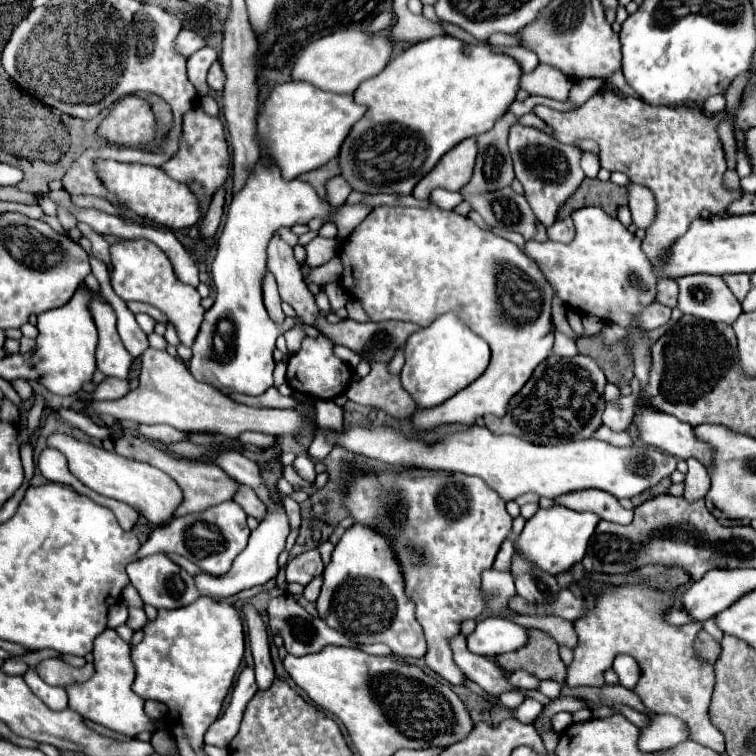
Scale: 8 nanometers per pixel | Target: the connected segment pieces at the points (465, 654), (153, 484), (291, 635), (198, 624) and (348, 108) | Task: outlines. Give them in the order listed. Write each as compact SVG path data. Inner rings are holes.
M463 633L449 639L449 647L453 651L453 657L459 669L477 685L481 685L487 693L501 695L503 691L513 691L513 687L507 681L507 675L497 667L495 661L491 661L489 657L477 657L467 651Z
M65 433L49 435L47 445L63 451L63 455L69 461L69 471L81 483L85 483L89 489L93 489L105 497L131 505L139 515L147 517L147 521L151 521L153 525L167 523L181 503L181 489L177 487L177 483L173 483L173 479L169 479L169 475L165 475L165 471L157 471L157 467L153 467L149 463L125 459L125 457L117 455L115 451L95 447L89 441L79 441Z
M283 593L279 597L273 597L267 605L267 615L269 615L269 629L277 635L283 637L285 641L285 649L291 655L309 655L309 653L317 653L327 645L345 645L345 647L355 647L355 643L351 643L345 635L341 635L341 631L333 631L329 629L329 625L317 617L317 615L309 615L289 593Z
M195 601L181 609L161 609L155 621L143 627L145 639L131 649L135 667L133 691L145 700L163 701L169 707L169 731L189 737L191 747L203 747L203 735L217 719L223 699L245 653L241 613L227 603ZM181 721L181 727L177 725Z
M301 81L275 85L257 117L261 157L273 159L285 179L295 179L301 173L323 167L337 157L345 135L349 135L351 127L365 115L365 111L367 107L355 103L351 93L335 95Z

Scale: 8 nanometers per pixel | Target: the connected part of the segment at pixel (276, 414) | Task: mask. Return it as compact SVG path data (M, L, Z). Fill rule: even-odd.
M147 349L141 355L139 387L115 401L89 401L89 415L111 415L115 419L131 419L139 424L168 424L185 433L221 433L237 439L245 431L259 431L267 435L301 435L303 415L297 409L255 409L237 403L217 391L215 387L193 379L181 359L173 359L167 351Z

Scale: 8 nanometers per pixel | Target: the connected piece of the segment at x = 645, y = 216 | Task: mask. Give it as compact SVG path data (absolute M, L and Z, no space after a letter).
M629 185L629 209L632 222L641 229L647 229L657 213L657 205L652 192L643 185Z

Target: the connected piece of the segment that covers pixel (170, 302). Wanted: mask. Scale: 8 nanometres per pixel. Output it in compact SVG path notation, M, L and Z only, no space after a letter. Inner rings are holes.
M135 239L135 241L123 241L119 245L111 245L111 263L113 263L111 285L115 293L123 301L141 301L159 309L165 315L167 323L175 327L181 343L185 347L191 347L201 327L205 309L201 307L201 297L197 289L177 281L167 255L155 243L147 239Z

